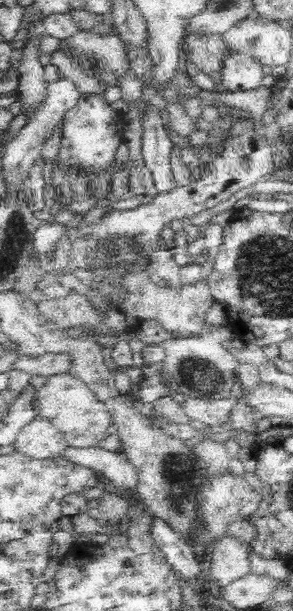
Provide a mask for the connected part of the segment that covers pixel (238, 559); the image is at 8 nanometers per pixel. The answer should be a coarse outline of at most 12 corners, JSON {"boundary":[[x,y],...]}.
{"boundary":[[223,537],[210,553],[217,593],[251,573],[249,546]]}

